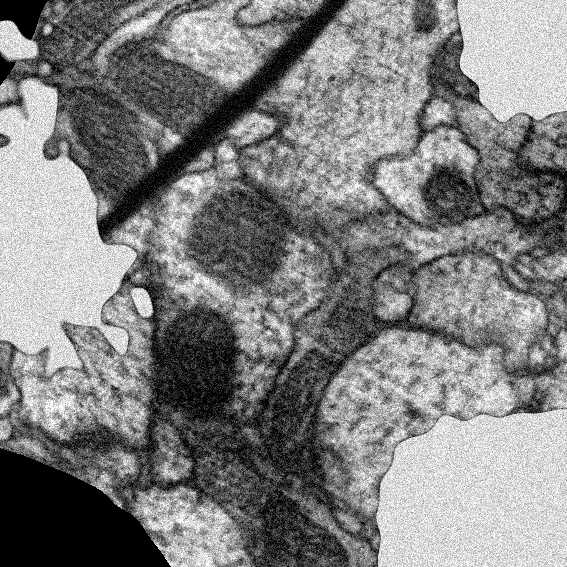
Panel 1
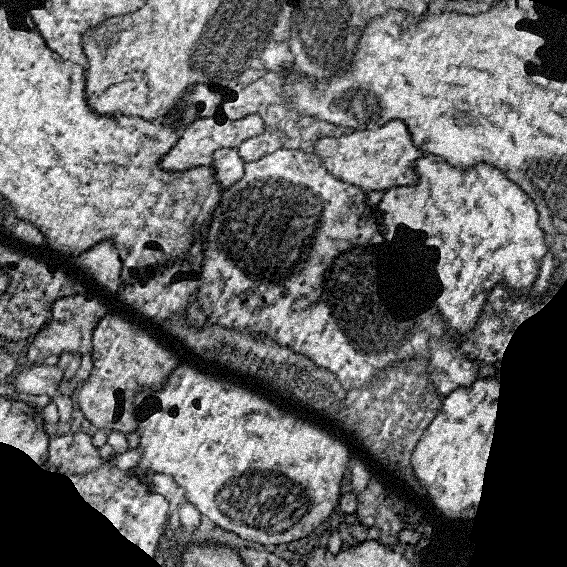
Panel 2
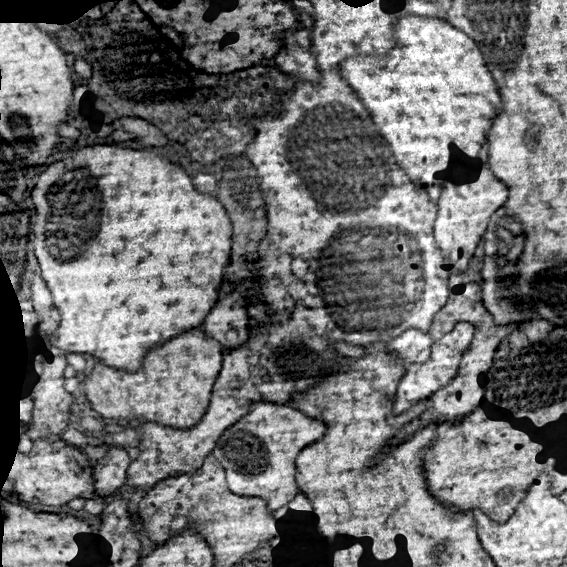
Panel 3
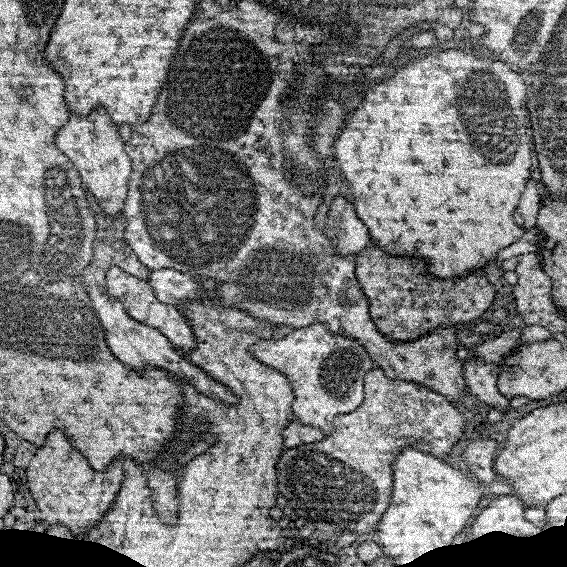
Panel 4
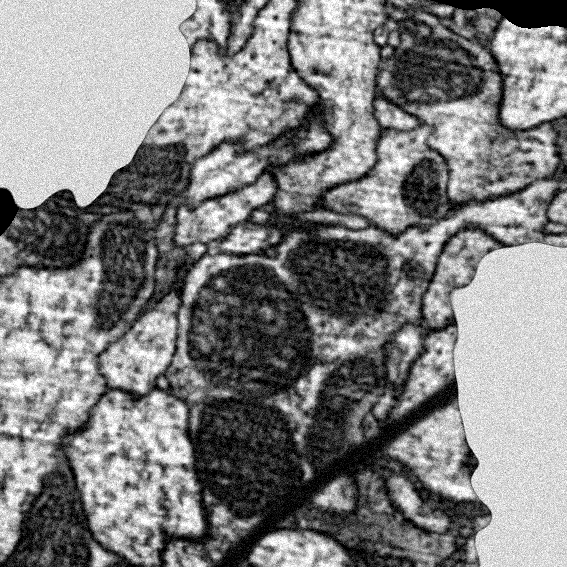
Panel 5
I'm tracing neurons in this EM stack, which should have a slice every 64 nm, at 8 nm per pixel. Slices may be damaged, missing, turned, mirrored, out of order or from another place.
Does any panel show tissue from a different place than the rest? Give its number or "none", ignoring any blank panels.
none

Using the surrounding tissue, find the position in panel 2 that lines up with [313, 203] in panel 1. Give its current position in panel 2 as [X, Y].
[186, 244]

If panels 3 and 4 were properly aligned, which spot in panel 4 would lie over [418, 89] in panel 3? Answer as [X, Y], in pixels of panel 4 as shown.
[131, 25]

